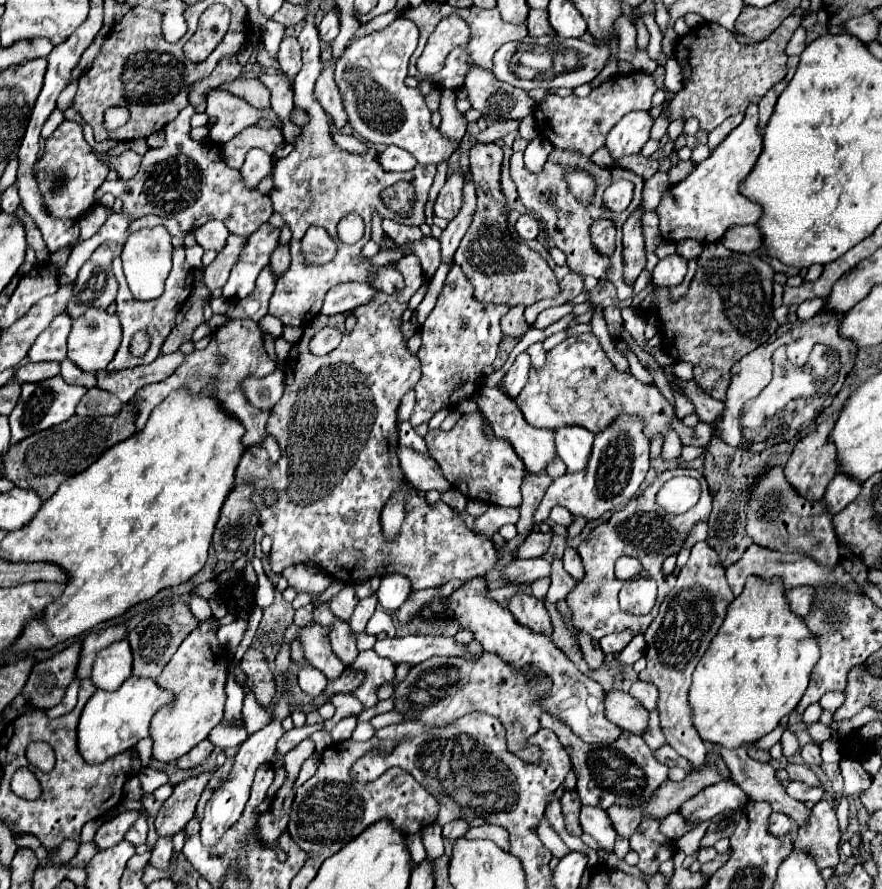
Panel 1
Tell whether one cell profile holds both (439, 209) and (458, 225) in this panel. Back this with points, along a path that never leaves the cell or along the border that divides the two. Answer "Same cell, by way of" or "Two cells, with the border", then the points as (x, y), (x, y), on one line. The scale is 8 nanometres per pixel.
Two cells, with the border (448, 222), (457, 217), (462, 208), (462, 189), (465, 185), (465, 179), (460, 171)

